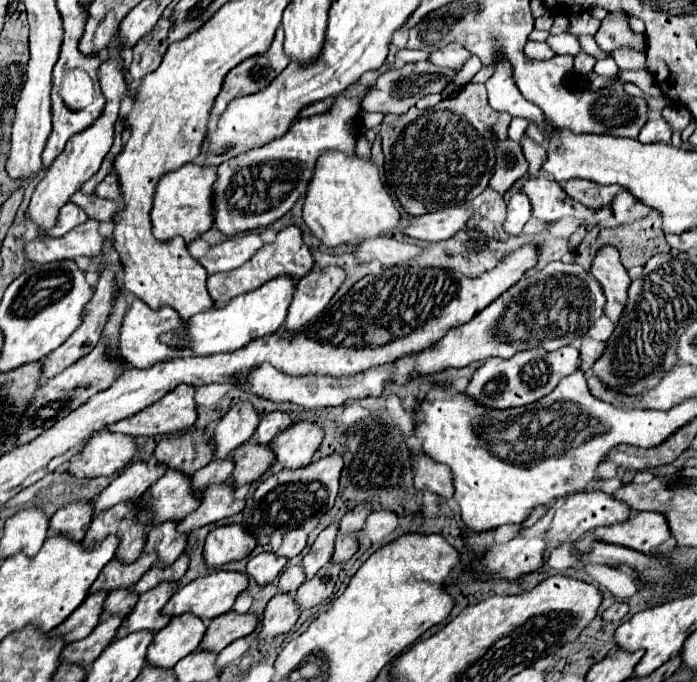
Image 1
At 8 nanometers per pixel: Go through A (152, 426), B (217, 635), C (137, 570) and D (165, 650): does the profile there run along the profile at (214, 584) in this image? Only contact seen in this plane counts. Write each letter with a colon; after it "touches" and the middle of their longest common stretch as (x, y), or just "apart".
A: apart
B: touches (219, 614)
C: apart
D: touches (190, 613)

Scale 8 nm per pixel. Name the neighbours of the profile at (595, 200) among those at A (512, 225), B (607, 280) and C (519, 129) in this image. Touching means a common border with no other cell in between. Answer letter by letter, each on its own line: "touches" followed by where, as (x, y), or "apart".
A: apart
B: apart
C: apart

